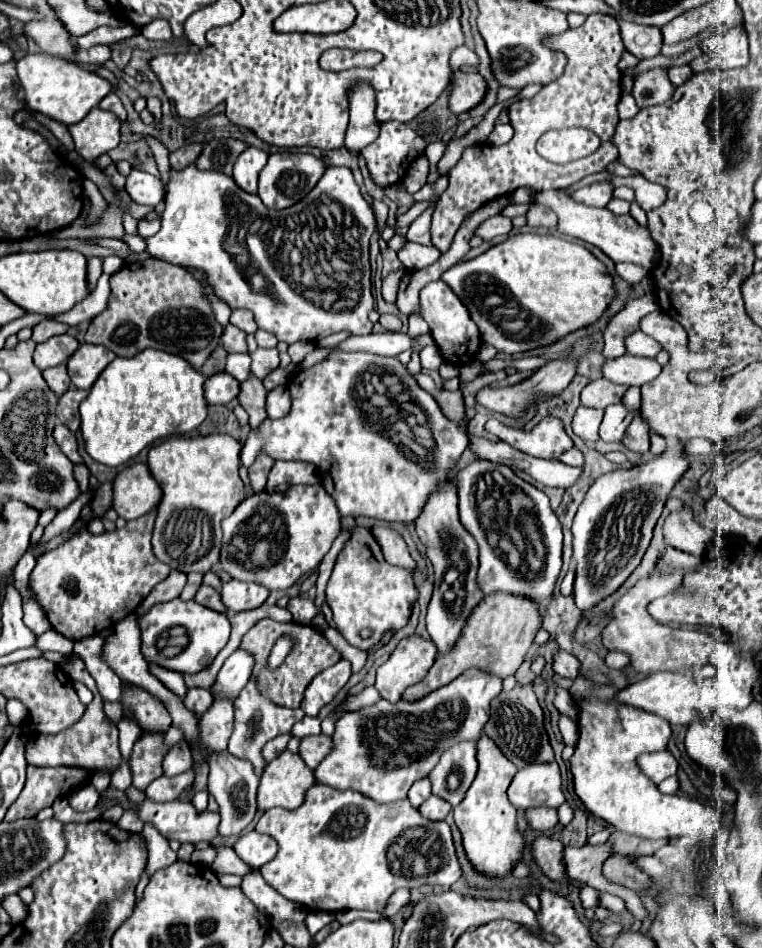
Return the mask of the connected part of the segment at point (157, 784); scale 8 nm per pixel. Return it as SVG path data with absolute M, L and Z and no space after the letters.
M184 771L176 777L166 777L162 775L162 779L154 781L148 785L146 789L146 797L152 799L152 801L176 801L180 791L188 785L192 785L194 781L194 771Z

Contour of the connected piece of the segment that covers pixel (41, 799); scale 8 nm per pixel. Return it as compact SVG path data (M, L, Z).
M28 767L28 777L26 777L26 785L22 789L22 795L12 803L12 807L6 813L6 821L12 819L22 819L22 817L36 817L44 807L50 807L54 803L56 797L60 795L68 795L72 789L76 789L78 785L86 783L86 773L90 775L90 771L86 769L66 769L66 767Z

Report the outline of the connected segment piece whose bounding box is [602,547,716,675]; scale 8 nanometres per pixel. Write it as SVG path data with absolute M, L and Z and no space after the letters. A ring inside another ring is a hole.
M668 547L662 555L664 563L670 565L670 573L668 575L656 575L656 571L650 573L648 579L640 579L614 607L612 613L612 621L606 625L606 629L602 631L602 643L608 651L624 651L630 655L630 665L640 671L640 673L656 673L656 671L680 671L682 665L706 665L708 663L708 655L714 649L714 637L708 633L700 633L700 631L680 631L680 629L672 629L672 627L664 627L660 623L656 623L648 611L646 605L654 599L654 597L664 597L674 593L680 585L682 585L682 575L684 571L692 571L700 565L698 557L692 555L684 555L682 551L672 551L672 547Z

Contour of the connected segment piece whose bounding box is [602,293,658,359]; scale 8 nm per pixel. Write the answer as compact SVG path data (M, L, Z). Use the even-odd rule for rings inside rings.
M654 293L629 301L628 305L612 319L608 329L604 331L604 341L606 341L604 351L602 351L604 357L612 359L612 357L624 355L626 353L626 337L632 335L634 331L638 331L640 319L644 315L652 313L654 309L658 309Z

